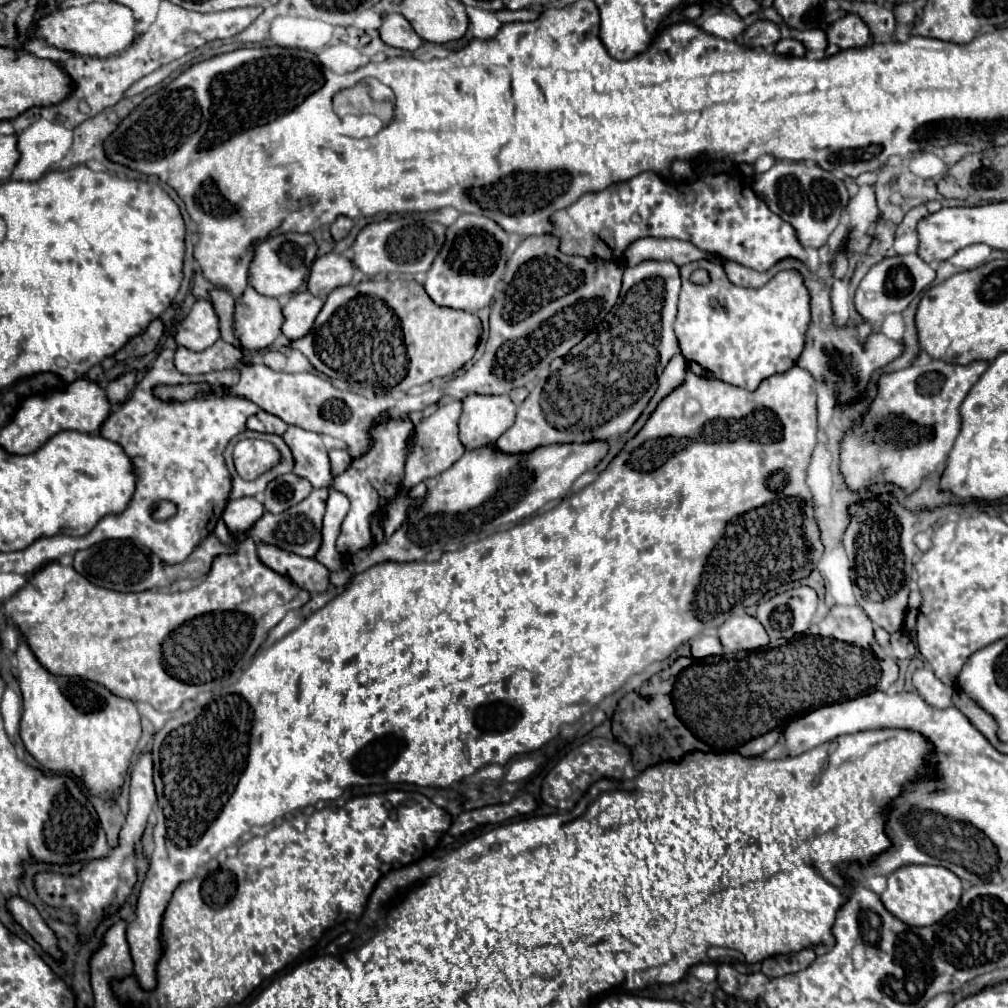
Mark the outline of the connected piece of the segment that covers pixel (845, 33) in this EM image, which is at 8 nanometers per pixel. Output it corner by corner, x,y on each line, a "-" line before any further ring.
854,13
832,23
828,27
826,35
828,35
826,55
834,55
834,53
850,49
850,47
866,47
870,43
868,25

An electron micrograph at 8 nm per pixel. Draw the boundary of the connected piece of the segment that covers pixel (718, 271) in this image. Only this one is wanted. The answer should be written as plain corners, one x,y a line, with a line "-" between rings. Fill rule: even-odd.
702,259
680,267
680,277
682,289
674,331
692,373
754,391
762,379
796,365
810,323
810,295
798,271
780,271
764,287
746,289
730,283
722,265
-
696,269
706,269
712,283
690,283
690,273

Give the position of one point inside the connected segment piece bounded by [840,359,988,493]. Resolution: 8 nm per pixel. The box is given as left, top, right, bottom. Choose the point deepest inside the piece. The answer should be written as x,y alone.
913,423

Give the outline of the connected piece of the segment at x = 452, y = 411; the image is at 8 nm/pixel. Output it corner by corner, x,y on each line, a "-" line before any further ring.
452,401
444,407
440,407
434,415
418,421
414,435
410,437
410,453
406,457
406,465
404,465
404,487
410,489
430,477
436,477
440,473
444,473
446,469
450,469
462,455
464,455
464,445
460,443
458,437
458,417
462,413
462,403
460,401

